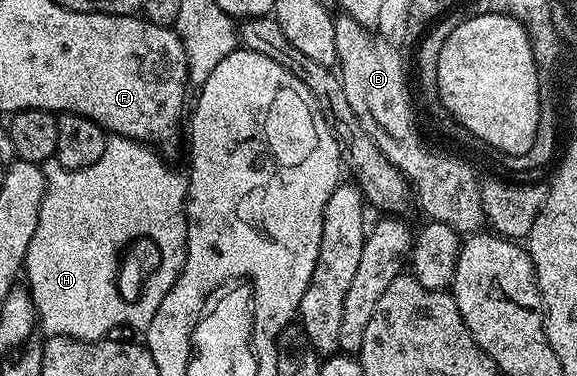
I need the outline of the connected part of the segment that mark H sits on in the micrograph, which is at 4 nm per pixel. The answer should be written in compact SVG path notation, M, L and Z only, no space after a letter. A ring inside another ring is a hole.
M109 136L105 139L105 151L99 160L95 160L95 164L91 164L91 168L79 168L78 170L68 170L63 168L63 164L59 164L56 160L50 160L44 163L45 171L45 195L41 201L39 208L39 224L35 224L35 236L31 236L29 247L25 253L25 264L23 267L23 278L27 283L27 289L33 298L33 303L37 309L37 321L40 329L46 335L56 336L58 338L74 338L80 342L99 342L112 332L116 326L121 326L124 322L137 322L141 317L151 316L159 308L159 304L163 304L163 296L167 296L167 292L171 292L171 288L175 284L175 280L179 276L179 272L185 263L185 249L187 248L187 232L189 231L189 219L185 217L185 199L187 197L187 178L184 173L181 174L171 167L165 166L165 162L156 154L152 145L144 142L137 142L133 138L122 138L120 136ZM140 238L146 238L153 245L153 250L157 255L153 258L153 267L149 270L149 275L145 278L145 294L141 294L137 298L137 302L128 302L121 295L121 290L117 287L117 277L124 268L125 254L124 250L128 248L132 242L137 242Z

